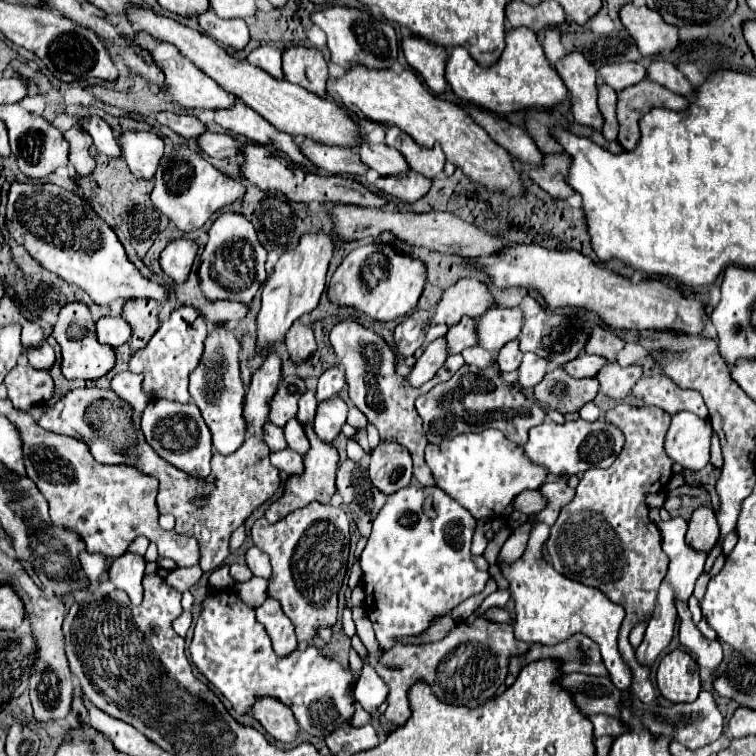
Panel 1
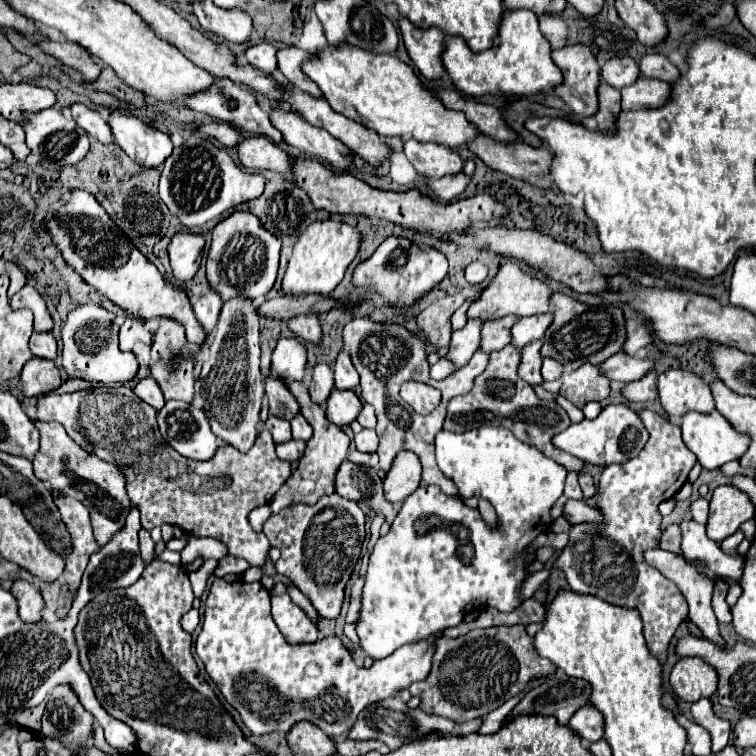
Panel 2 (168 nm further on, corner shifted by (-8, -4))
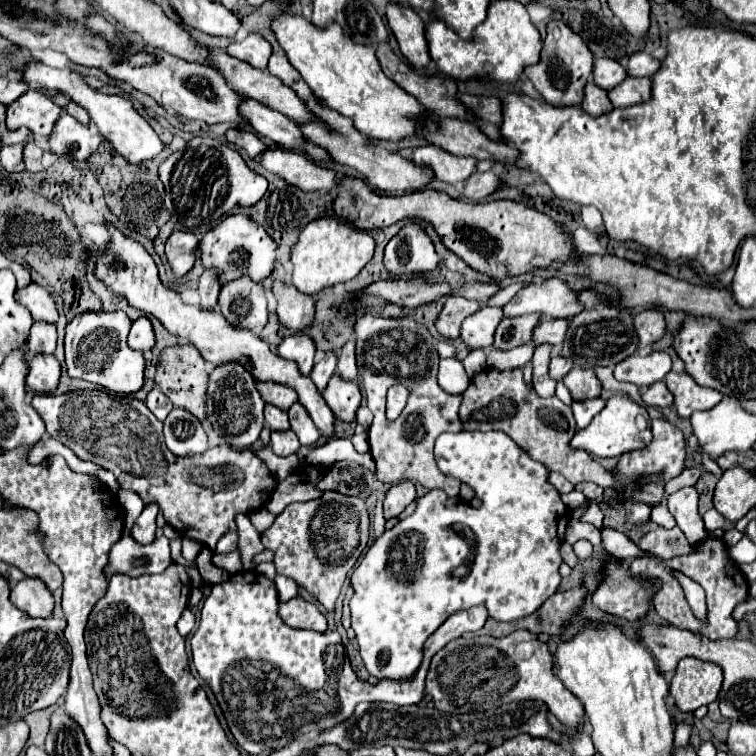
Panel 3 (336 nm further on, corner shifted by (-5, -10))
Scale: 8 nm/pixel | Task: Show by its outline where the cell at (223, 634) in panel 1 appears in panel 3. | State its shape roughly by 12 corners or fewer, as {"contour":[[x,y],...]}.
{"contour":[[256,570],[212,586],[192,662],[248,754],[358,702],[420,704],[430,658],[408,682],[362,682],[338,632],[298,630]]}

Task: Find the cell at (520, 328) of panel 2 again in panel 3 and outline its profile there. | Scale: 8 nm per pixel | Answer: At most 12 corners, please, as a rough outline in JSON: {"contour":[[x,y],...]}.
{"contour":[[546,318],[536,344],[562,346],[570,320]]}

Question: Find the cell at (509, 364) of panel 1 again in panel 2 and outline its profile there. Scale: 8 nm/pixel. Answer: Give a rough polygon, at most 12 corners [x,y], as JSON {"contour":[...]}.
{"contour":[[541,340],[521,348],[519,376],[541,384]]}

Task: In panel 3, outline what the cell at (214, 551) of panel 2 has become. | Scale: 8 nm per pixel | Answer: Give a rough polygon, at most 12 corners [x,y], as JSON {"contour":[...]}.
{"contour":[[238,532],[224,534],[218,540],[216,554],[238,548]]}

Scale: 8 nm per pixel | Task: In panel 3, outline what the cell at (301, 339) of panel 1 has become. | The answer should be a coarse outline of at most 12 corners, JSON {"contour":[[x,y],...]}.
{"contour":[[274,280],[276,314],[286,328],[312,324],[314,298]]}

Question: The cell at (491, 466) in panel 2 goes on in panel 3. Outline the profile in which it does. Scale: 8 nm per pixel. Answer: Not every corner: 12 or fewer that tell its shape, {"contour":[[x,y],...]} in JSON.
{"contour":[[446,432],[430,490],[352,572],[378,680],[450,614],[538,610],[570,514],[504,432]]}

